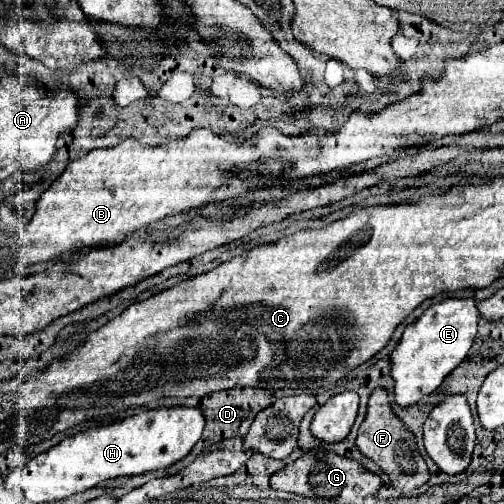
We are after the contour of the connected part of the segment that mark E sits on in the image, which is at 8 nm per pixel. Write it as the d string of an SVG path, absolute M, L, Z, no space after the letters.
M447 297L431 305L415 323L407 325L401 341L391 353L391 377L395 381L395 401L401 407L419 403L427 393L433 393L445 375L449 375L467 355L477 333L477 305L471 297Z

